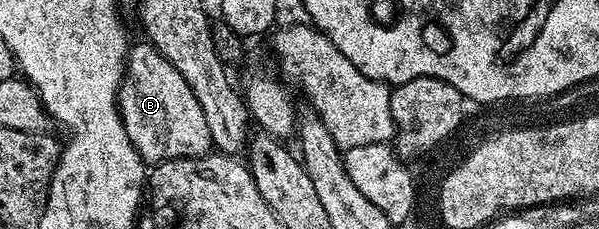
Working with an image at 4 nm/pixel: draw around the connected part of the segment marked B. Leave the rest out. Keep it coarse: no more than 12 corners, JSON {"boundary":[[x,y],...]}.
{"boundary":[[134,44],[117,93],[146,163],[206,156],[187,79]]}

